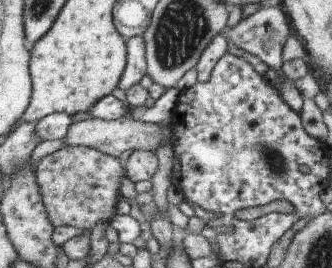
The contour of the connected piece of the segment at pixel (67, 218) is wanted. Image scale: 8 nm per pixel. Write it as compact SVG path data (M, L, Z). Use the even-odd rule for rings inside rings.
M61 147L42 157L36 163L35 182L40 193L40 201L44 213L50 220L53 229L61 226L76 227L76 229L92 229L98 221L107 223L114 217L117 196L123 194L129 186L118 159L105 153L100 153L90 147Z

